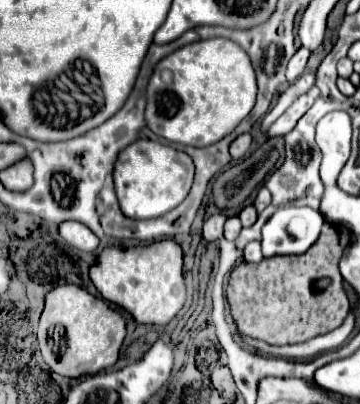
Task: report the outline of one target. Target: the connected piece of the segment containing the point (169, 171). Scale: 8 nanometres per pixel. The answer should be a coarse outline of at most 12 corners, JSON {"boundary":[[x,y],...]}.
{"boundary":[[138,139],[112,177],[130,219],[166,215],[186,199],[194,163]]}

